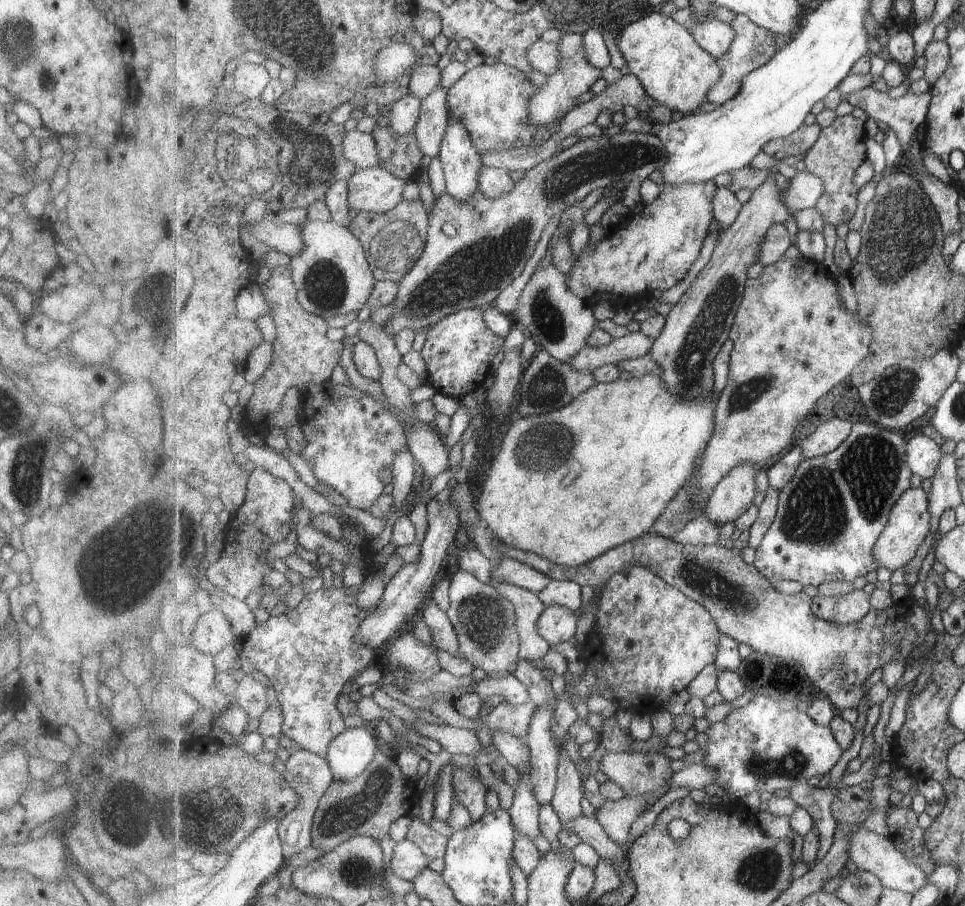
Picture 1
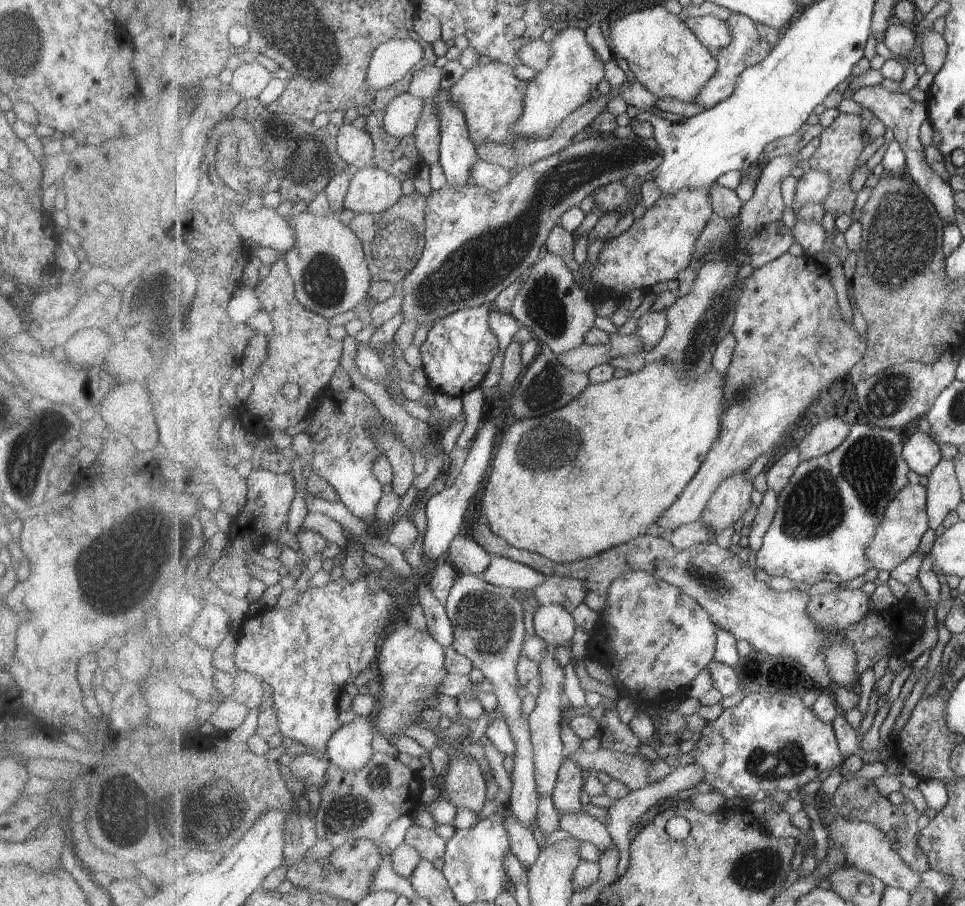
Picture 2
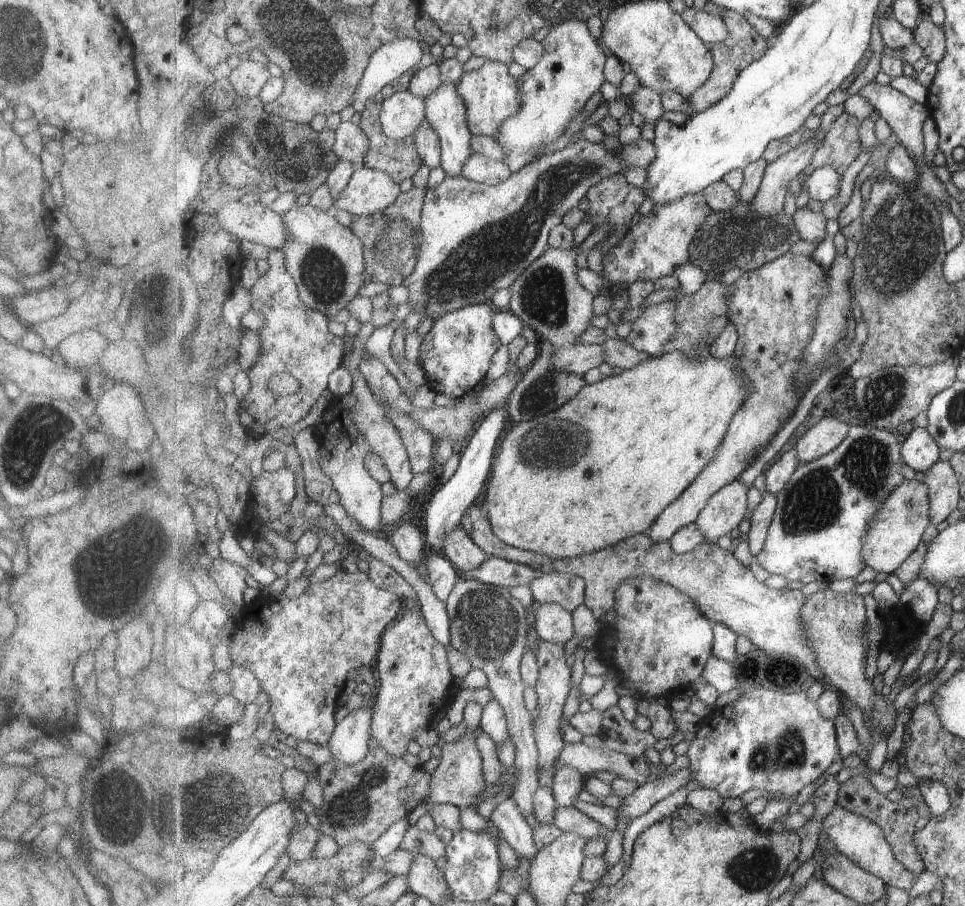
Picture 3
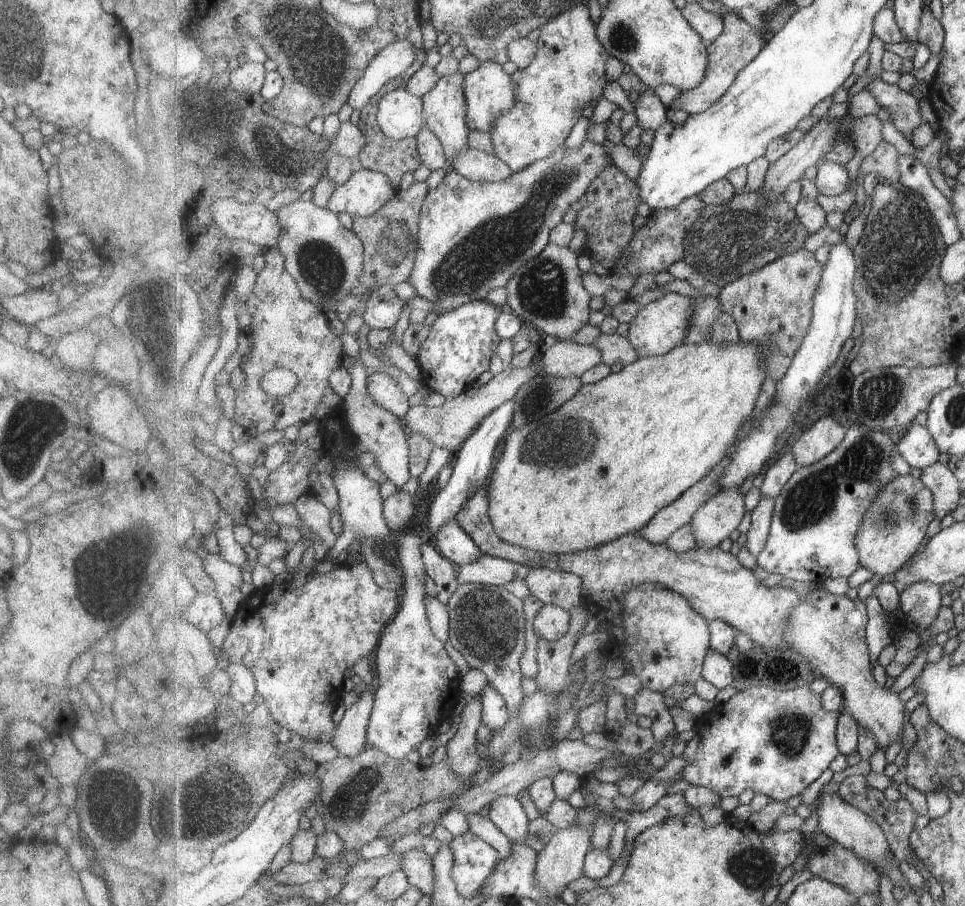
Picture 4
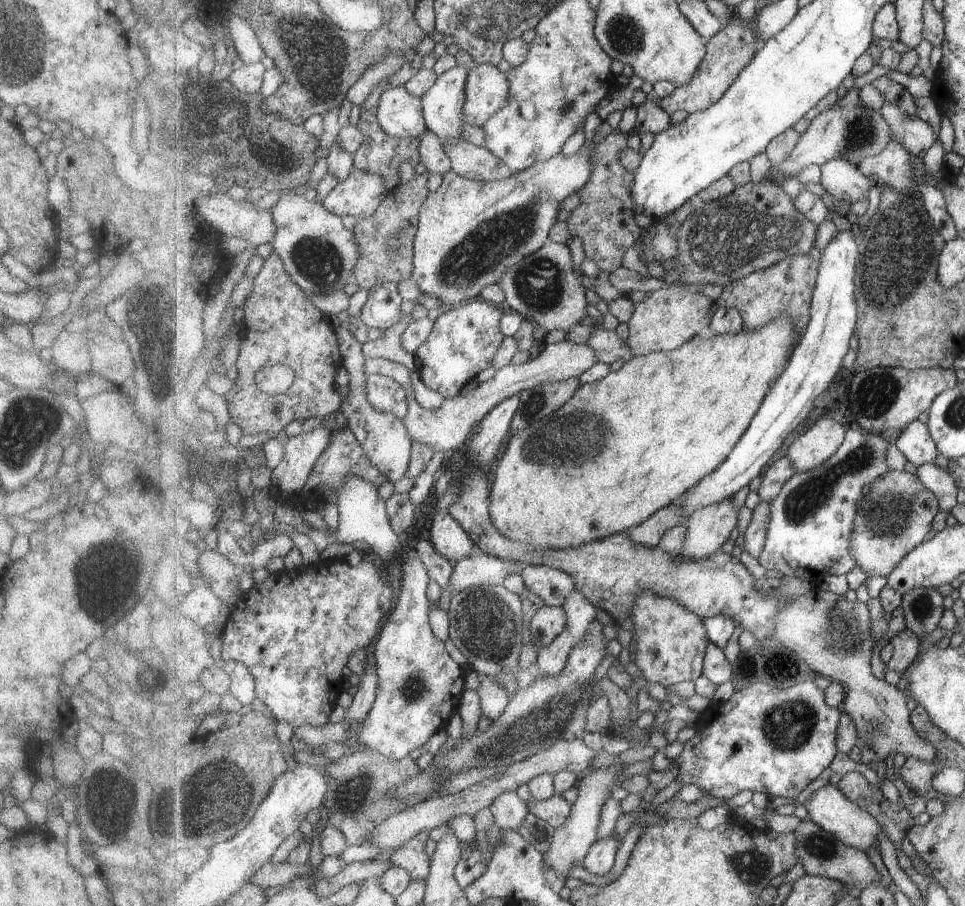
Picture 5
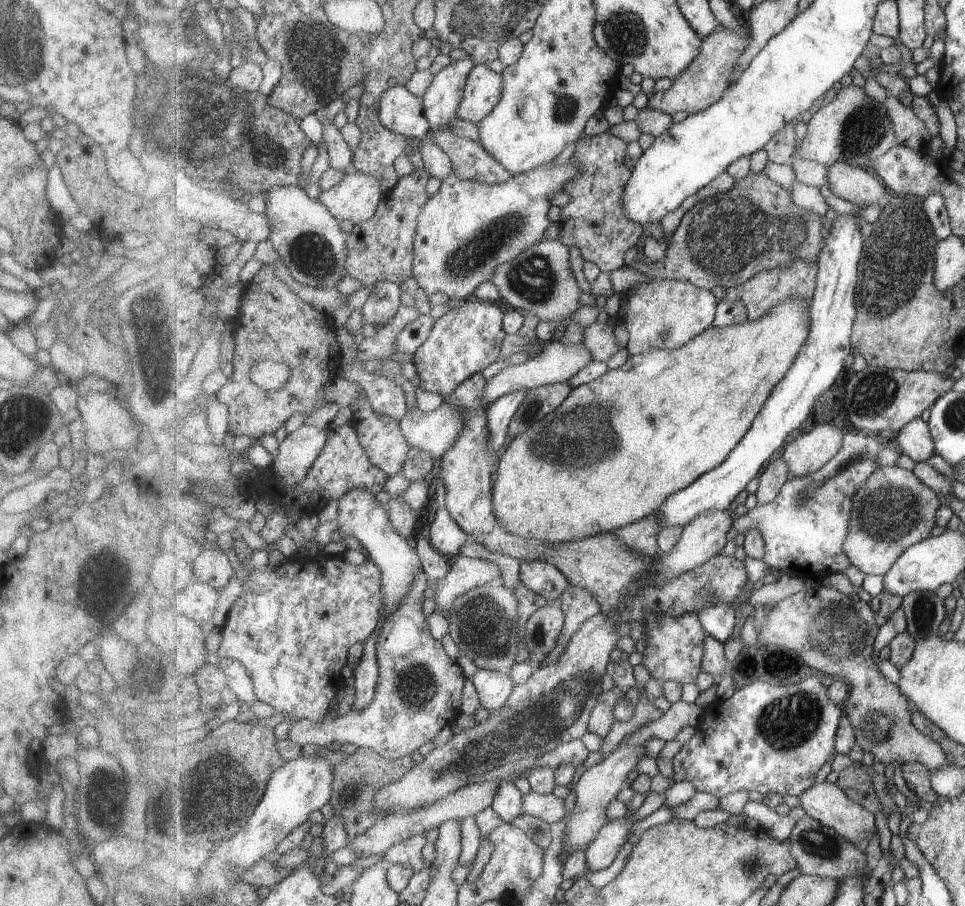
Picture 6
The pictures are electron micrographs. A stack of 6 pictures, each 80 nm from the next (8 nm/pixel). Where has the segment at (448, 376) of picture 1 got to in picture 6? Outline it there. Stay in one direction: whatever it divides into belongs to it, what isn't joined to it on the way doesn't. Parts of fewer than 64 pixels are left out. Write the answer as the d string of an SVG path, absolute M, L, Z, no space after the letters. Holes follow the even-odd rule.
M473 300L453 308L437 319L429 339L414 355L421 390L449 398L465 380L481 373L500 360L508 336L504 328L505 312L495 302Z

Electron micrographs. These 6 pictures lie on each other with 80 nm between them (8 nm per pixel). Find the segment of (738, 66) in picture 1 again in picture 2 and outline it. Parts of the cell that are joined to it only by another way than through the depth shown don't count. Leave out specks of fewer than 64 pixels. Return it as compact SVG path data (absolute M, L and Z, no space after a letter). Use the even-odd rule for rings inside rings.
M732 13L726 22L732 30L733 42L731 42L729 46L725 46L723 50L719 50L715 53L718 62L717 75L713 76L713 79L709 80L708 84L705 84L703 90L699 92L697 100L695 100L697 104L702 105L705 109L718 106L721 102L733 96L740 75L747 70L747 68L751 68L751 66L756 66L759 62L763 62L773 48L767 38L761 36L757 29L757 23L749 16Z

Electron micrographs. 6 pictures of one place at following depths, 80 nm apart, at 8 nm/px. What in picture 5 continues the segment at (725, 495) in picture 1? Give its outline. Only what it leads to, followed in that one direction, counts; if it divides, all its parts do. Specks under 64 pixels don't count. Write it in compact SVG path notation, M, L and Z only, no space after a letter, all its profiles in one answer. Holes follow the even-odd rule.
M733 498L701 508L688 518L687 541L683 546L683 560L701 560L721 551L739 522L739 506Z

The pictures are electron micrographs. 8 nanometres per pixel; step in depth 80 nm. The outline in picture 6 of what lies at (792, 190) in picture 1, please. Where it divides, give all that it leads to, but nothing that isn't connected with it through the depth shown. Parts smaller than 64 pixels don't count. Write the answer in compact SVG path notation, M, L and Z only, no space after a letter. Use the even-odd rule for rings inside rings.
M839 162L829 167L831 192L837 197L865 209L871 204L884 207L892 196L888 186L865 168Z

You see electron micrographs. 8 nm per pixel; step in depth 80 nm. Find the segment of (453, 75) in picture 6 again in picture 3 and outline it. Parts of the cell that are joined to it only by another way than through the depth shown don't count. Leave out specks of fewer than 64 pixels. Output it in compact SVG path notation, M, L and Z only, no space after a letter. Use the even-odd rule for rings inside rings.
M441 84L433 94L429 94L424 100L426 119L440 137L443 152L441 167L446 176L460 176L465 162L474 154L472 150L472 137L474 135L468 126L468 109L461 98L459 84Z

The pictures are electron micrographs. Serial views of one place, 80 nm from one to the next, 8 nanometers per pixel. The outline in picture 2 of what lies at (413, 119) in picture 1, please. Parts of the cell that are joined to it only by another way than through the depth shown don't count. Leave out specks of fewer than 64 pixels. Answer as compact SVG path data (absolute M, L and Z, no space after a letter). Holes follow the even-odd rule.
M409 92L397 96L386 107L386 115L384 116L386 133L397 138L414 135L419 120L423 116L424 108L424 100Z

